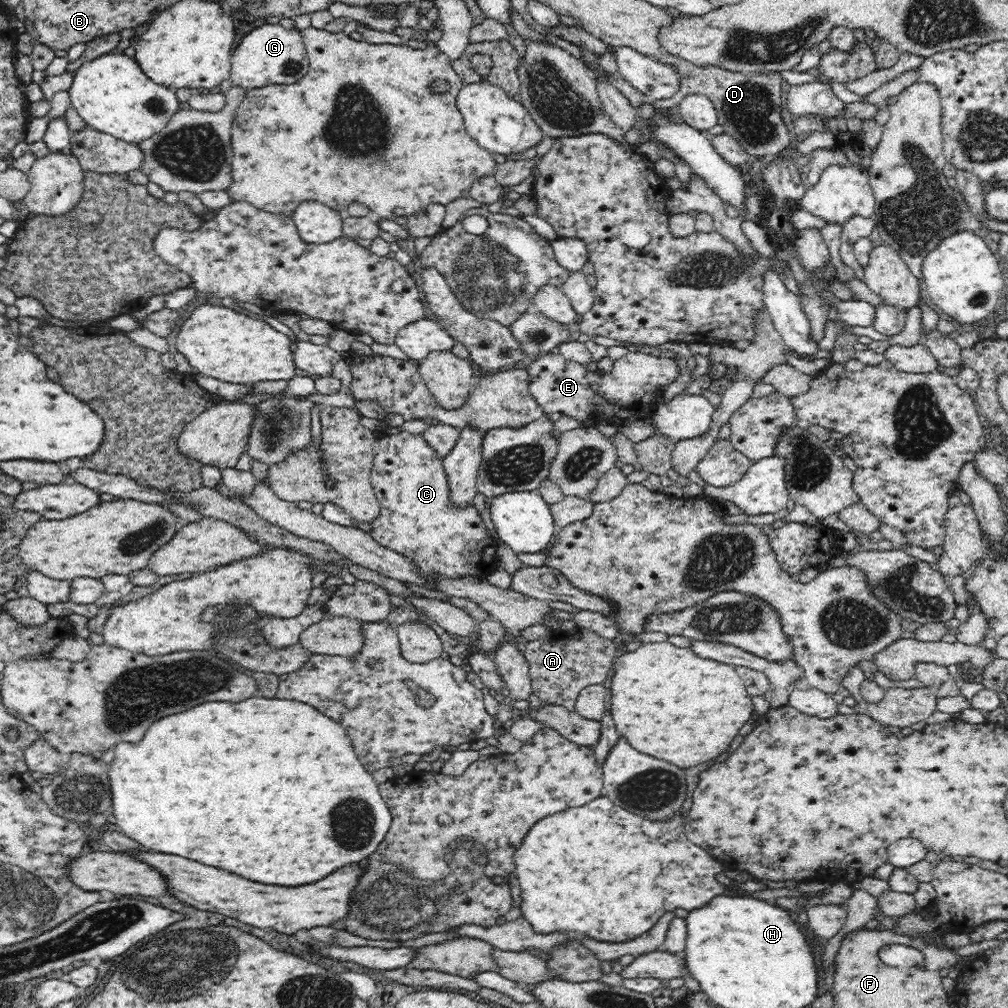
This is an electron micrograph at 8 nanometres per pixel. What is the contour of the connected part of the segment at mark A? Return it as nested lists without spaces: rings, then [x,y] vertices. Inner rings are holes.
[[[576,628],[572,631],[553,631],[540,640],[528,641],[524,655],[531,665],[532,692],[546,704],[557,704],[575,710],[576,700],[590,685],[603,685],[613,668],[616,647],[610,639],[598,633]]]

